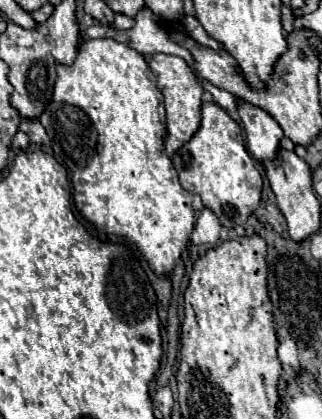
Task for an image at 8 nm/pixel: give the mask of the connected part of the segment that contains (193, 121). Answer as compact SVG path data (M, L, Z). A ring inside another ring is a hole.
M154 53L152 59L150 59L150 69L156 75L156 85L158 85L160 93L164 95L166 125L168 125L166 155L172 157L200 129L200 107L202 107L202 93L204 93L204 89L196 81L192 69L186 65L186 61L182 57L166 55L166 53Z

